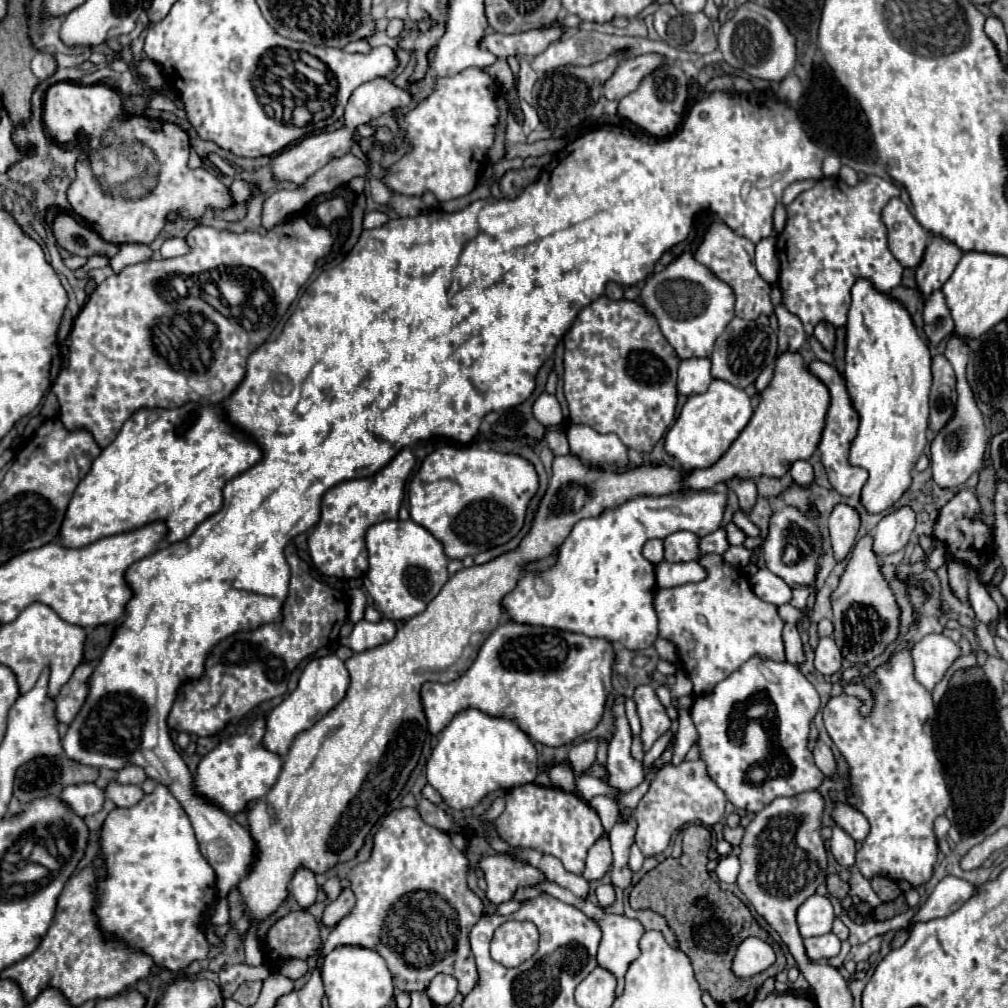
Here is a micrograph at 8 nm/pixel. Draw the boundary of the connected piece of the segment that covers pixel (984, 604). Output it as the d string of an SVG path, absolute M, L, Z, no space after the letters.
M978 571L968 573L969 591L968 596L976 619L980 623L990 623L998 619L998 606L990 596L986 586L981 582Z

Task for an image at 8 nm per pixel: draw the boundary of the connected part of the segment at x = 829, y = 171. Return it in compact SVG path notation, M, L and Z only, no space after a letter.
M834 155L826 157L826 159L824 159L824 175L826 175L826 177L836 177L838 171L840 171L840 159L834 157Z

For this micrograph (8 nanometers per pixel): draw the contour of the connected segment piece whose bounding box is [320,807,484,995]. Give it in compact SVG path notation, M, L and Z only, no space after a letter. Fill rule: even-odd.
M404 807L404 809L394 809L394 811L390 811L388 815L384 815L384 817L382 817L382 825L380 825L380 829L376 831L372 843L374 843L374 847L372 847L370 859L368 859L366 863L356 865L356 867L348 873L348 879L350 879L350 883L352 883L352 891L354 891L358 903L356 903L354 911L352 911L350 915L346 915L346 919L342 919L342 921L336 925L336 929L334 929L334 931L330 933L330 937L324 941L324 947L322 947L320 953L326 955L326 953L330 953L334 947L338 947L338 945L360 945L360 947L376 949L376 951L386 959L388 969L390 969L390 973L392 973L392 977L394 977L396 989L406 991L406 993L410 993L410 991L424 991L424 989L428 987L430 979L432 979L436 973L450 973L450 975L456 977L456 981L458 981L458 991L460 991L462 995L468 995L468 993L476 987L476 983L478 983L478 971L476 971L474 955L472 955L472 951L470 951L468 933L470 933L470 929L474 927L474 923L478 923L478 919L484 915L484 905L482 905L482 899L468 887L466 877L468 877L468 871L470 871L470 863L468 863L466 851L456 849L456 847L452 845L450 835L448 835L446 831L424 823L424 821L420 819L418 811L416 811L416 809L408 809L408 807Z

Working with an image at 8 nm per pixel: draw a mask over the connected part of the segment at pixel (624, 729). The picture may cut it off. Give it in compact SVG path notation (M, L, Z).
M620 695L614 699L612 715L614 715L614 735L608 745L608 785L614 787L618 793L626 795L634 791L654 769L660 769L662 765L668 765L672 761L674 743L668 743L662 757L658 757L652 765L646 765L644 761L638 761L632 757L632 734L629 722L624 711L626 697Z

